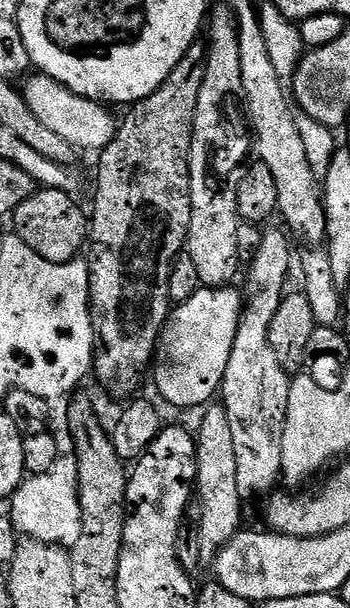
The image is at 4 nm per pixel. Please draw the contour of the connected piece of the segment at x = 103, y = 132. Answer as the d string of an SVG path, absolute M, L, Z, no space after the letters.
M40 73L30 76L27 80L29 81L25 87L23 86L23 94L33 115L77 151L102 152L103 148L115 138L116 118L113 119L109 113L111 111L100 102L77 96L66 85L59 84L53 78Z

